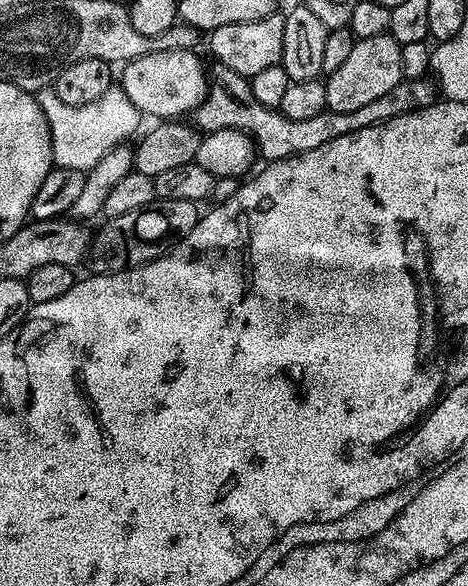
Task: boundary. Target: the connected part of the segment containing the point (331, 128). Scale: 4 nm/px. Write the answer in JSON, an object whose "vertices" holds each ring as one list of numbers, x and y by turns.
{"vertices":[[213,62,206,72,207,91,194,108,195,126,204,133,218,129,234,129,246,133,255,143,259,158,264,161,285,159,301,155,310,149,318,149,318,145,334,141,334,137,342,137,346,133,354,133,375,123,428,107,438,99,438,87,431,78,404,79,390,93,370,101,370,105,362,105,362,109,354,109,350,113,326,109,318,113,318,117,309,117,307,121,290,121,290,117,286,117,279,109,262,105,262,101,254,97,251,82,234,73,234,69]]}

